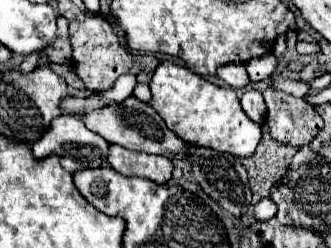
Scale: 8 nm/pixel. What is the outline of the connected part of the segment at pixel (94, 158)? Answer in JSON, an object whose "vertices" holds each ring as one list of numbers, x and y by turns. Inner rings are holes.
{"vertices":[[63,114,63,116,57,116,49,130,45,132,45,136,35,142,33,146,33,156,35,160,43,160,47,158,49,154,57,154,61,158,61,166,67,170,67,172,77,172,77,170,83,170,83,168,99,168,99,166,107,166,105,158,107,158,107,140,97,136,95,132,87,130,85,124,81,120,77,120,75,116,69,116,69,114]]}

